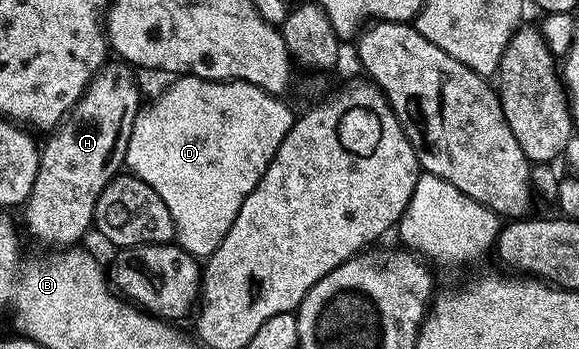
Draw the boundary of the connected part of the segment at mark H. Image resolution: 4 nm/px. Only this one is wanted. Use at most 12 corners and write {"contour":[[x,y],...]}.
{"contour":[[108,61],[46,136],[23,215],[47,249],[92,230],[141,110]]}

